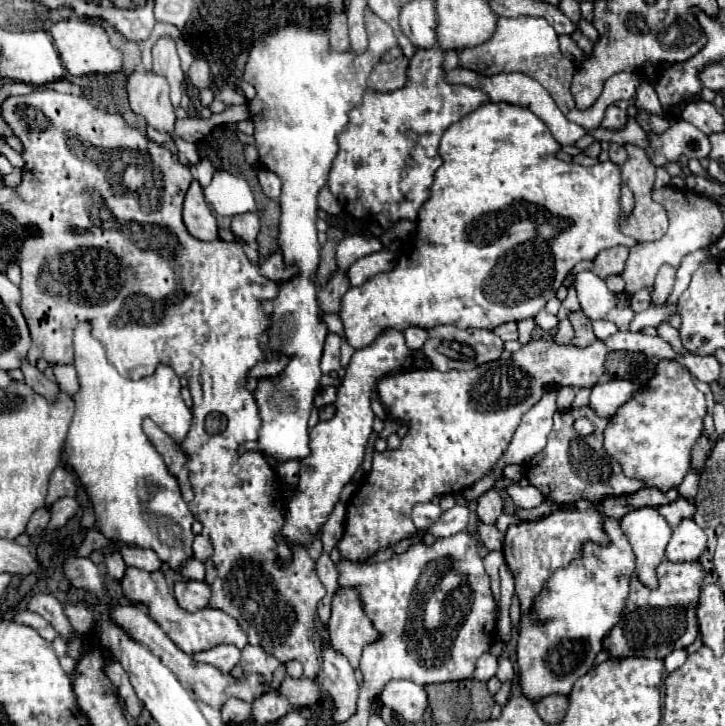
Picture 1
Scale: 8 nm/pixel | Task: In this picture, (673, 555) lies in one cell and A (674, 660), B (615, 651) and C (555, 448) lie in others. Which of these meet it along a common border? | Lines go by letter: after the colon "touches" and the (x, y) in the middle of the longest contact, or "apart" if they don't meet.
A: apart
B: touches (681, 562)
C: apart

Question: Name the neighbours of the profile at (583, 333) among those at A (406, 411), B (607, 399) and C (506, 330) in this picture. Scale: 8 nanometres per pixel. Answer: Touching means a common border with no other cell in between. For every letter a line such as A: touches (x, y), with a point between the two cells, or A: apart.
A: touches (583, 347)
B: apart
C: apart

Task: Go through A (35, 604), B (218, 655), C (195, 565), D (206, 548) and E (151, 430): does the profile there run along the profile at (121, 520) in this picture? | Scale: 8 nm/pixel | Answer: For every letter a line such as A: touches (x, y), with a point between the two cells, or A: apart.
A: apart
B: apart
C: touches (186, 563)
D: touches (192, 547)
E: touches (165, 465)

